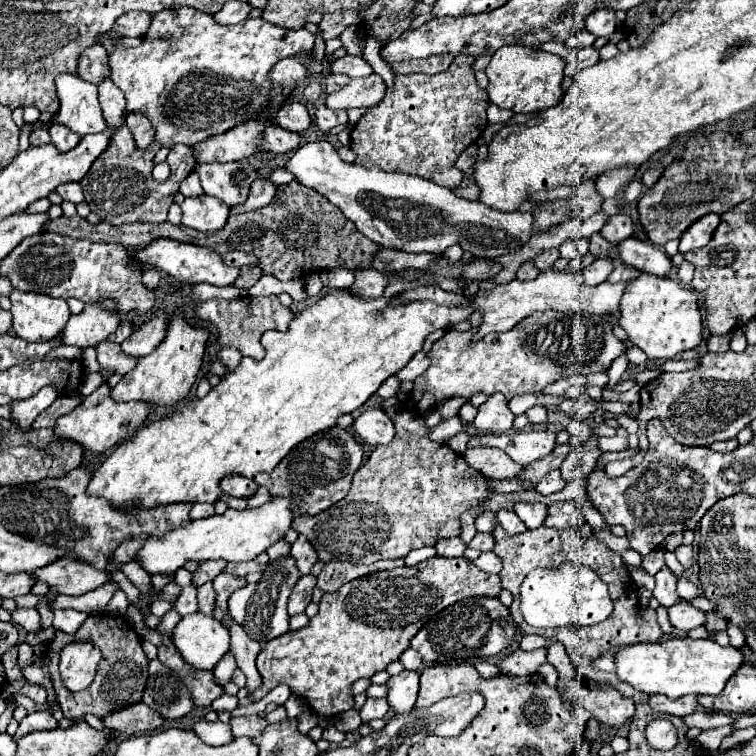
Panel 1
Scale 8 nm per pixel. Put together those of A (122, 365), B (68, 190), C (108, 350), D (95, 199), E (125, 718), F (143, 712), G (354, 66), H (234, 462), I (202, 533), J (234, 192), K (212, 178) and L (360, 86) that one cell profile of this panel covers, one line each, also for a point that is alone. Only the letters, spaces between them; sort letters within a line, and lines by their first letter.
A C
B
D
E F
G
H
I
J K
L

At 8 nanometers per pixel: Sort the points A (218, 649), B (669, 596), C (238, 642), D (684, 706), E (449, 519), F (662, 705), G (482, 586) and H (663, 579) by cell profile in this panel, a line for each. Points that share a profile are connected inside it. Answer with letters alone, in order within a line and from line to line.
A
B H
C
D F
E
G

